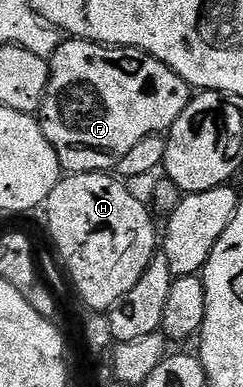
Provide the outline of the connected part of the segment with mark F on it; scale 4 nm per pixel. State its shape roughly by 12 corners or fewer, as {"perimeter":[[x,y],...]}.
{"perimeter":[[68,37],[37,111],[67,174],[111,172],[193,88]]}

